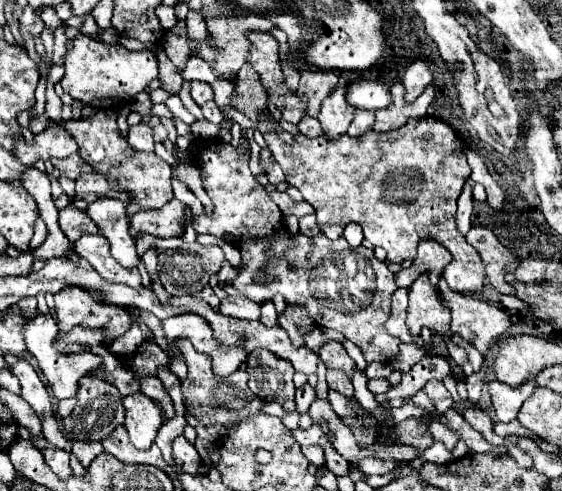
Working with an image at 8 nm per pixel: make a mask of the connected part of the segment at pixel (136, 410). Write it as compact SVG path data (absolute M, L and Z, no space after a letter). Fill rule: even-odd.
M143 393L127 395L123 399L123 405L125 405L125 429L129 433L131 443L137 449L147 451L163 425L161 407Z

